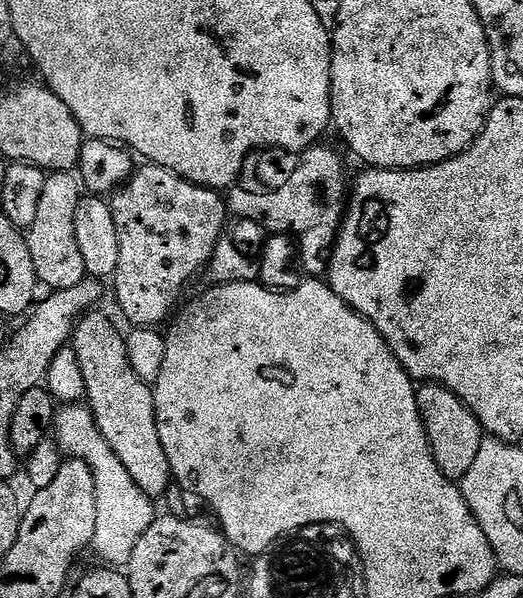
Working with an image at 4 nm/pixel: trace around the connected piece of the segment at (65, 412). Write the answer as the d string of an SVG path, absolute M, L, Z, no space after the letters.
M65 405L55 415L55 442L66 456L82 459L88 464L95 477L95 497L97 498L97 516L95 517L95 537L92 550L102 559L102 564L113 569L124 568L139 545L139 537L147 533L155 518L154 500L148 499L131 481L131 473L123 469L123 461L115 457L111 445L99 433L92 411L85 405Z

